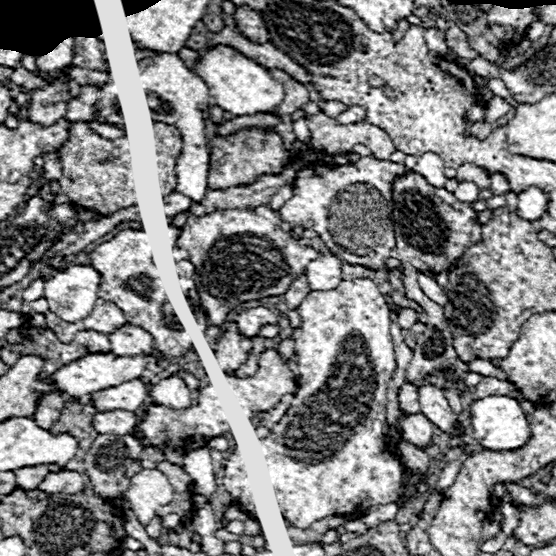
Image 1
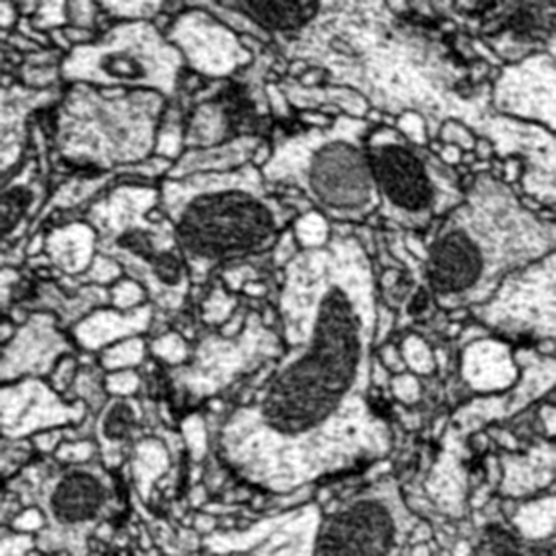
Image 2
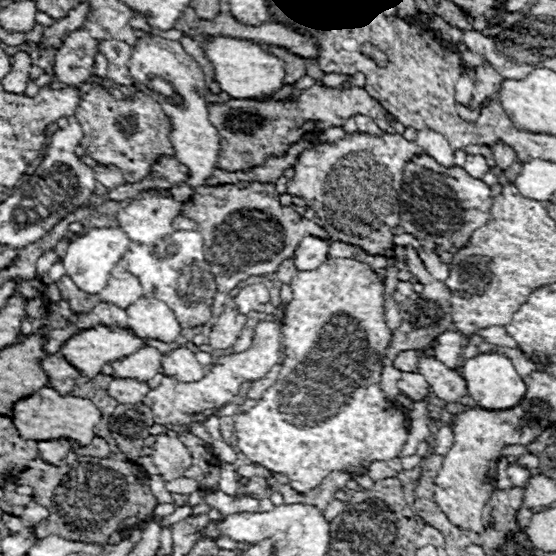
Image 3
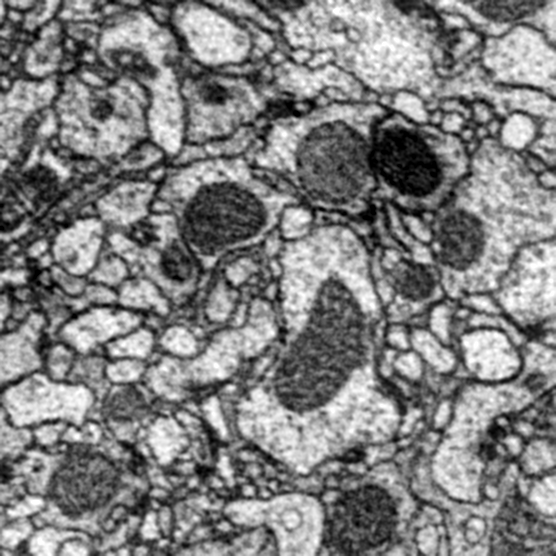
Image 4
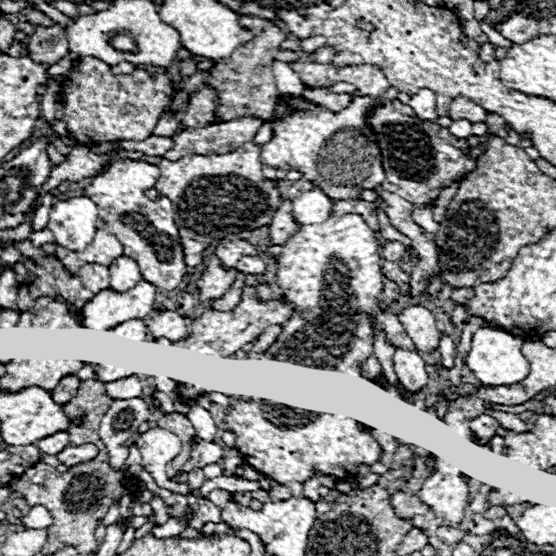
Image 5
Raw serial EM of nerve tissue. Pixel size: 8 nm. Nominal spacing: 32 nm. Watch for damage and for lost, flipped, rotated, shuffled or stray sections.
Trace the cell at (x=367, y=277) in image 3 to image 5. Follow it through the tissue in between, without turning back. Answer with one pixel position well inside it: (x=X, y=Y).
(x=300, y=421)

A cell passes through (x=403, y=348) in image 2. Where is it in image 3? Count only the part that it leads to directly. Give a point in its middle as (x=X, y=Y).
(x=446, y=384)

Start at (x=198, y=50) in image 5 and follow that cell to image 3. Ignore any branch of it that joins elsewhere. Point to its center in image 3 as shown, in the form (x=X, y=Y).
(x=243, y=71)

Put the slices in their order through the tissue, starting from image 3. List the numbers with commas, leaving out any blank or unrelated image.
3, 4, 1, 2, 5

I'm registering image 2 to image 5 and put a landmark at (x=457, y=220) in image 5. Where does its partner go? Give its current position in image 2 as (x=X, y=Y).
(x=445, y=247)

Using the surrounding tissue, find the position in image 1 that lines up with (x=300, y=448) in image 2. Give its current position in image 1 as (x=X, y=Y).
(x=312, y=482)

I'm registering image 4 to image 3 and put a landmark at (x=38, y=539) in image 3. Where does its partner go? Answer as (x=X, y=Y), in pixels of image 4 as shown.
(x=33, y=531)

